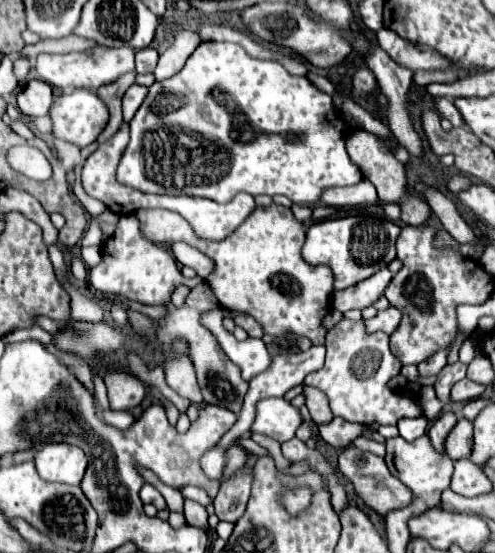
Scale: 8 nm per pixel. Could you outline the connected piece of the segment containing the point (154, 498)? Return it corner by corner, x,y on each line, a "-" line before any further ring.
145,484
143,486
143,490
141,490
141,500
145,502
145,504
153,504
157,510
165,510
167,508
167,502
165,502
165,498
157,492
157,488
153,488
151,484

